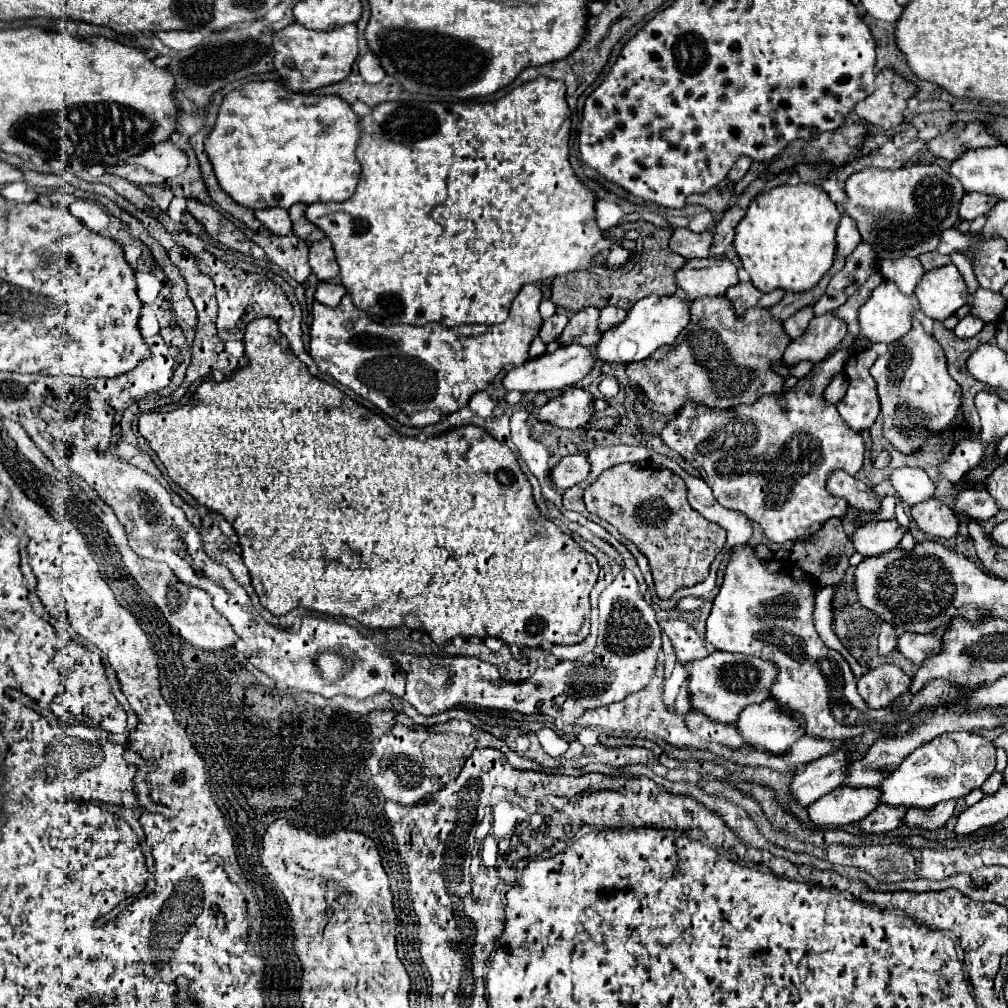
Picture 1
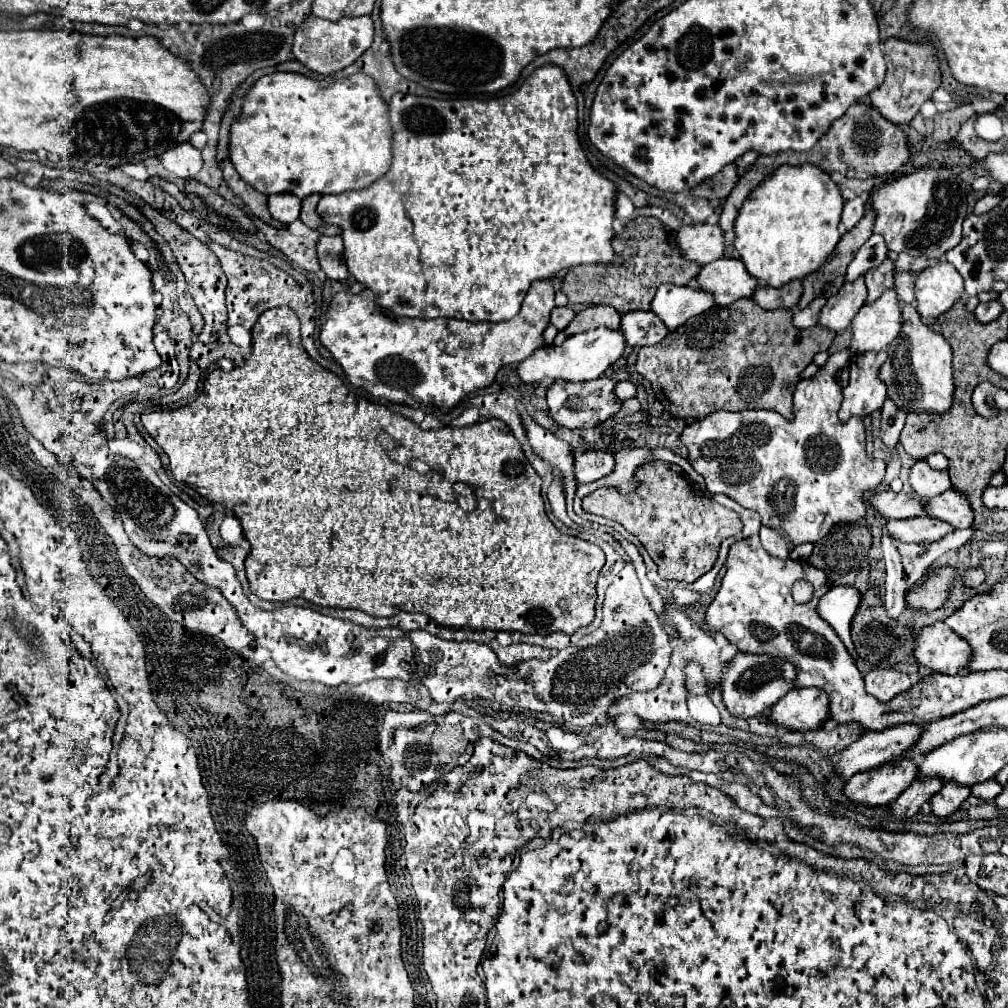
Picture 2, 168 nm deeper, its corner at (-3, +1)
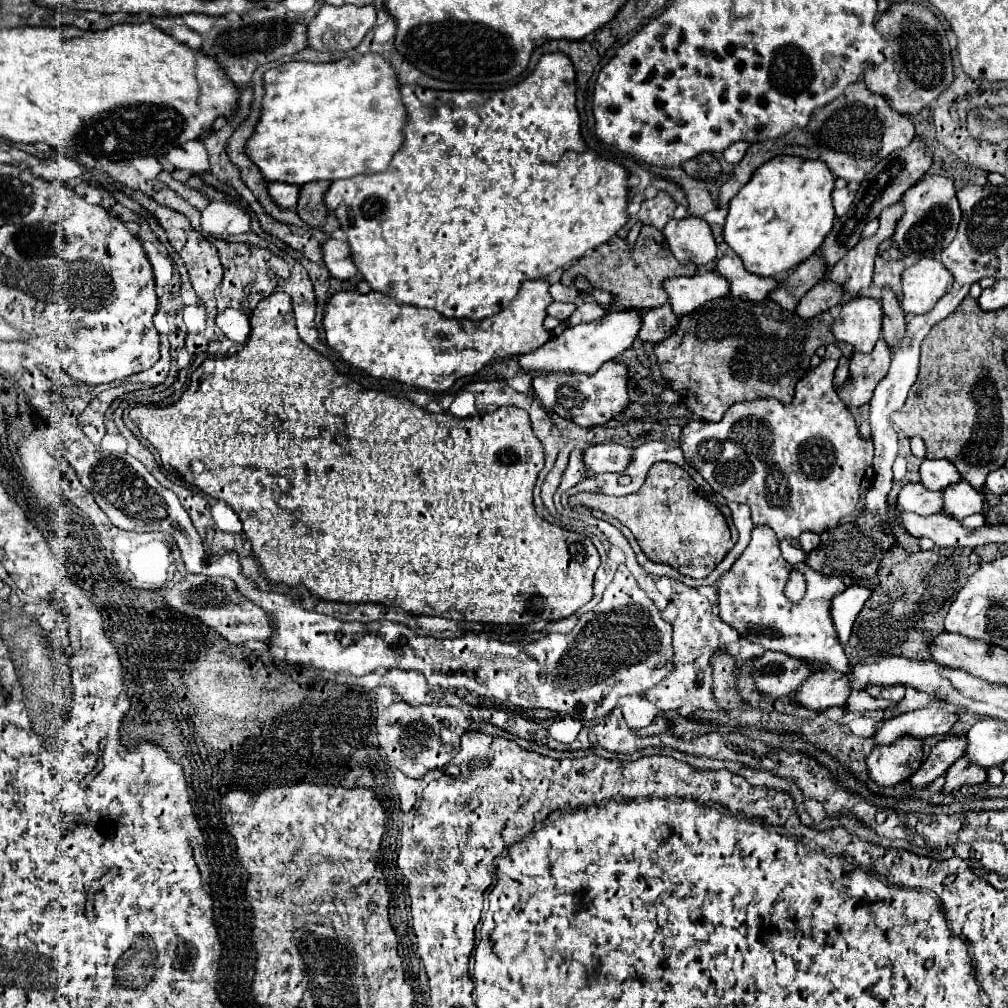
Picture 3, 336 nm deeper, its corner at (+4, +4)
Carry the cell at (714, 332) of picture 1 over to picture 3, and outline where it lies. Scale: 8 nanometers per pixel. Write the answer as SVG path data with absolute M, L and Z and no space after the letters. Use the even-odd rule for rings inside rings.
M724 296L720 300L702 304L694 312L682 316L678 320L676 332L654 346L654 356L658 360L662 380L672 390L686 392L688 398L694 398L694 402L698 402L698 404L688 404L690 412L694 412L700 420L718 422L724 416L724 412L736 402L754 402L760 398L776 398L782 404L792 402L794 386L808 372L810 358L818 346L826 346L834 342L842 348L844 356L850 356L854 348L834 340L830 332L832 320L834 318L830 316L830 312L822 312L812 320L804 320L796 312L788 312L778 304L774 304L772 300L748 302L748 300Z

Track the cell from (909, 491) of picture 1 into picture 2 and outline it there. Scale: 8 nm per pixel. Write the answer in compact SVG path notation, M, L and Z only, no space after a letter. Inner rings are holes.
M917 461L911 471L909 471L909 483L915 491L915 495L923 501L929 501L935 495L945 493L947 489L951 489L951 479L947 471L937 471L931 469L927 461Z

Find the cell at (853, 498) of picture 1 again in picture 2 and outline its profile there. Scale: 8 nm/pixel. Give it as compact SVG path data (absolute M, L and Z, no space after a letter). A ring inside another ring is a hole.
M891 489L873 495L871 505L881 513L883 519L907 519L925 515L925 501L905 493L893 493Z

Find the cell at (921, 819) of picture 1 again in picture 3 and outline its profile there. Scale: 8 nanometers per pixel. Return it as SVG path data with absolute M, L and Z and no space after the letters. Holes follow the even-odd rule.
M960 758L948 768L942 792L950 794L954 790L960 790L964 784L974 786L974 784L982 784L982 782L986 782L986 770L976 764L970 764L966 758Z

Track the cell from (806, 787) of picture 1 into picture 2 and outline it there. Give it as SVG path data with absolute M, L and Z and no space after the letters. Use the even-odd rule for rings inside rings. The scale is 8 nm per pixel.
M903 723L883 731L865 731L859 741L839 753L835 771L843 779L851 779L851 775L859 771L875 769L909 751L921 737L921 731L923 725L919 723Z

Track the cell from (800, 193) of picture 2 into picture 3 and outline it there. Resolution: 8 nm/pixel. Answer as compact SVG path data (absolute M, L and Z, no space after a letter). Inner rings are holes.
M780 156L762 164L752 180L730 200L728 216L724 224L724 242L742 258L748 272L758 276L778 276L782 272L792 270L800 262L808 260L818 246L824 242L834 224L834 206L832 206L832 190L834 190L834 174L822 160L804 160L796 156Z

